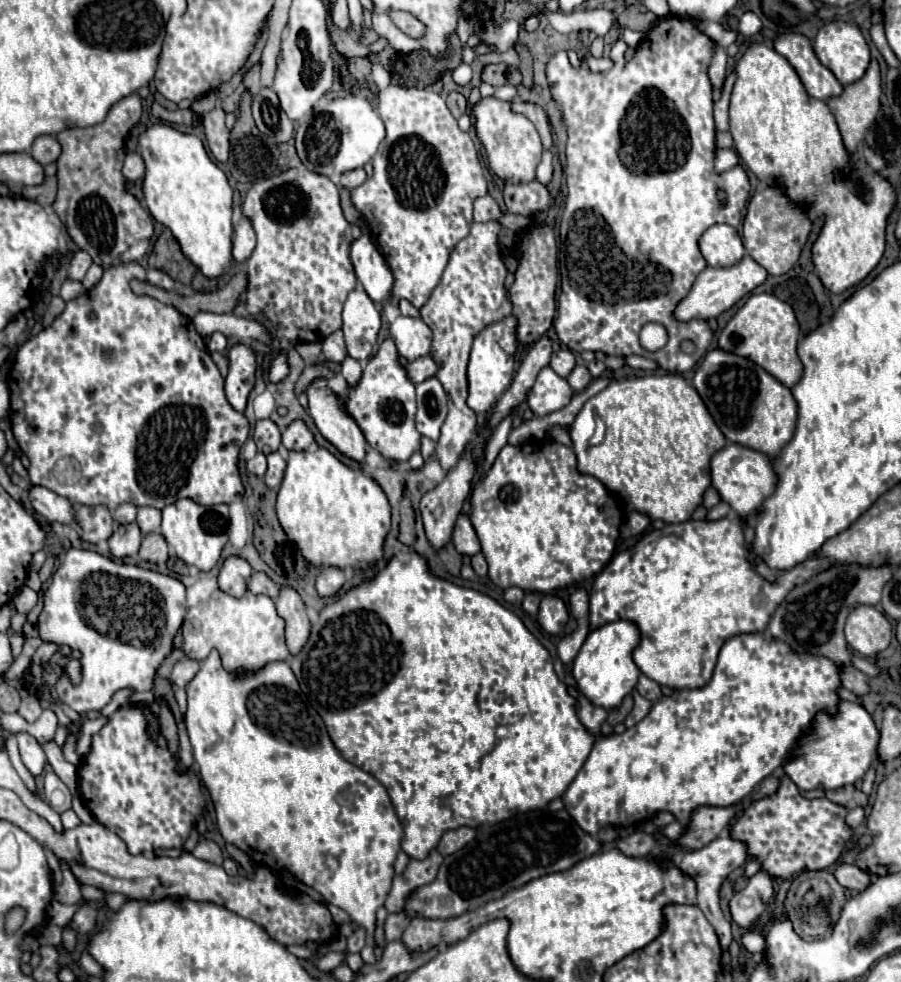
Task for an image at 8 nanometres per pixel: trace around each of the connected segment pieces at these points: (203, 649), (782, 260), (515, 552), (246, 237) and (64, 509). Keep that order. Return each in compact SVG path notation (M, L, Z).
M215 591L209 603L191 607L183 625L183 653L189 659L203 661L211 649L217 649L223 661L223 667L235 677L255 673L267 663L289 659L289 651L283 639L285 623L275 611L275 603L267 595L245 593L241 599L235 599L223 591Z
M761 185L757 193L751 197L747 215L743 219L743 245L745 245L745 251L769 275L783 275L789 269L793 269L793 265L797 263L801 247L805 245L807 235L811 233L811 227L813 225L807 213L799 205L793 205L785 197L783 189Z
M551 439L505 445L495 457L487 475L475 483L471 491L469 519L481 541L481 553L489 565L489 579L501 587L519 587L523 591L549 593L573 583L595 577L613 557L623 509L611 493L591 475L583 475L573 467L573 449Z
M241 217L241 221L235 225L235 237L233 237L233 257L237 263L245 261L255 249L255 231L247 217Z
M31 485L27 489L27 501L47 521L57 521L57 523L63 523L63 525L75 521L73 519L73 507L71 507L71 503L65 497L49 491L47 487Z

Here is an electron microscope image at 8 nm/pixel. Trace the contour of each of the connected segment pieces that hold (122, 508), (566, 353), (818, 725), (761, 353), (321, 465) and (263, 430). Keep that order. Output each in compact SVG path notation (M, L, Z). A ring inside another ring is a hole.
M123 503L123 505L119 505L119 507L113 511L113 519L115 519L117 525L127 525L127 523L133 523L133 521L135 521L135 513L137 513L135 505Z
M561 349L559 353L555 353L551 357L551 369L559 375L559 377L567 377L575 367L575 357L569 349Z
M839 701L837 713L829 715L819 711L809 729L799 737L797 745L791 749L785 763L785 773L791 781L803 789L839 789L859 781L871 763L875 761L875 747L879 741L879 731L873 723L873 717L863 705L851 701Z
M752 294L721 331L719 349L751 359L775 379L779 379L783 385L793 387L803 375L803 365L795 351L800 337L800 326L791 305L777 299L774 294Z
M327 449L291 451L281 489L277 517L305 561L313 567L367 569L383 559L383 543L391 527L389 501L383 489L361 471L341 463Z
M257 419L255 431L253 431L253 441L255 441L259 453L269 455L269 453L277 451L281 445L281 431L271 419Z

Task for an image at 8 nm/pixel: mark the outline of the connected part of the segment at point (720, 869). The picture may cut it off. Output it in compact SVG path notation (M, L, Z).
M721 835L719 839L711 841L709 845L697 849L697 851L689 851L683 855L681 863L679 863L679 869L691 877L697 885L697 905L699 909L705 913L705 917L709 919L709 923L715 927L717 935L719 935L719 941L721 941L721 947L727 949L729 943L731 943L731 925L725 921L721 909L719 909L719 889L721 889L721 883L727 879L727 875L741 867L743 863L747 861L747 849L745 849L745 843L739 843L735 839L729 839L727 835Z

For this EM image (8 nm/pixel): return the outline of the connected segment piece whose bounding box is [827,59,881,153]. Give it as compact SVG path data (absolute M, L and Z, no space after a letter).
M871 59L871 65L867 67L865 75L859 81L851 83L851 85L845 85L841 95L827 99L827 105L837 119L837 125L839 125L839 131L843 135L843 143L845 143L847 151L855 153L857 145L863 141L863 135L865 135L867 127L875 121L877 111L881 107L879 99L881 99L881 71L879 71L877 59Z

